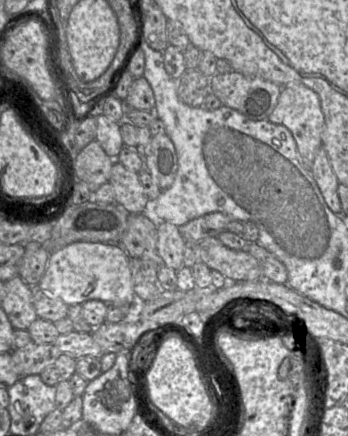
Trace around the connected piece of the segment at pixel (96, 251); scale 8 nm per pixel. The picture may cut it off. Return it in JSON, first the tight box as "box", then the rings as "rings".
{"box":[38,242,136,316],"rings":[[[75,242],[50,253],[44,275],[38,286],[66,305],[82,305],[89,300],[100,300],[124,308],[125,316],[136,306],[130,257],[119,244]]]}

